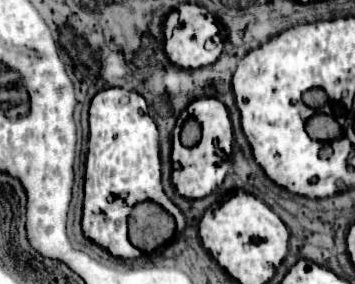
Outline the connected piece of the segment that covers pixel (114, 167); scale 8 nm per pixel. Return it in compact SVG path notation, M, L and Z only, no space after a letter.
M109 87L95 93L89 107L83 235L115 257L139 257L141 251L127 239L127 215L131 207L141 201L155 201L171 215L181 215L181 219L185 219L161 187L159 131L149 115L147 101L137 91Z

